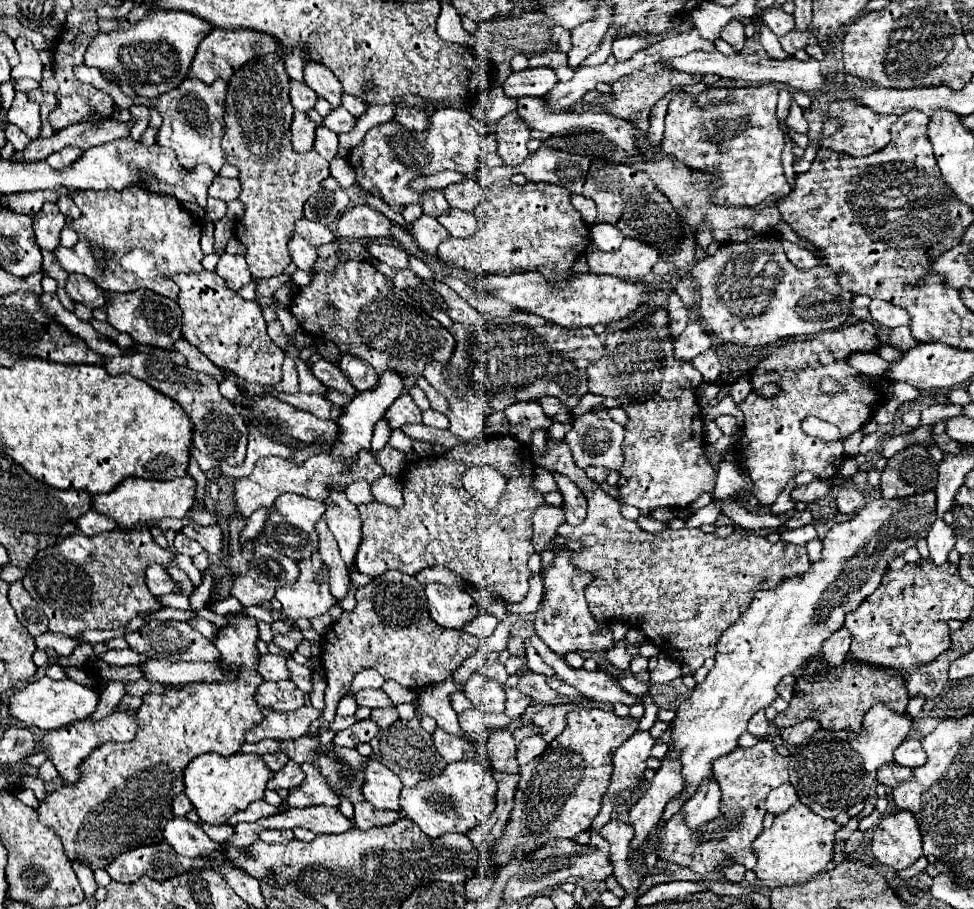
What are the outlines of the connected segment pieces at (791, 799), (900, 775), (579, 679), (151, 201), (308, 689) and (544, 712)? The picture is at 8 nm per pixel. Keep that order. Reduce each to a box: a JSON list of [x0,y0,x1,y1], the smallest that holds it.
[[765,782,797,816],[877,762,913,788],[531,638,643,706],[53,186,203,300],[289,658,313,696],[533,704,577,742]]

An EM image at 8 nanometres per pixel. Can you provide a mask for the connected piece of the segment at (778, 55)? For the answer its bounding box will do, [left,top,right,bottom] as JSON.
[757,20,789,60]

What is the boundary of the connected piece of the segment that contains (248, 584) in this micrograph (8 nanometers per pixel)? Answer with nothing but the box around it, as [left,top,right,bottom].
[231,542,297,606]

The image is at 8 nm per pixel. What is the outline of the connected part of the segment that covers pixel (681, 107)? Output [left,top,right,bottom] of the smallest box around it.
[661,84,791,206]

